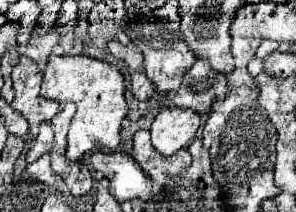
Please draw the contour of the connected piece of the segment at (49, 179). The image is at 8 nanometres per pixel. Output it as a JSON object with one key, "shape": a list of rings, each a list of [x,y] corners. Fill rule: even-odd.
{"shape":[[[43,154],[37,162],[33,162],[33,164],[27,166],[27,172],[29,172],[31,178],[35,178],[35,180],[39,180],[39,182],[51,186],[51,188],[55,188],[55,192],[67,196],[67,194],[69,194],[69,188],[67,188],[67,184],[51,170],[51,162],[49,162],[49,160],[51,160],[51,156],[49,156],[49,154]]]}

